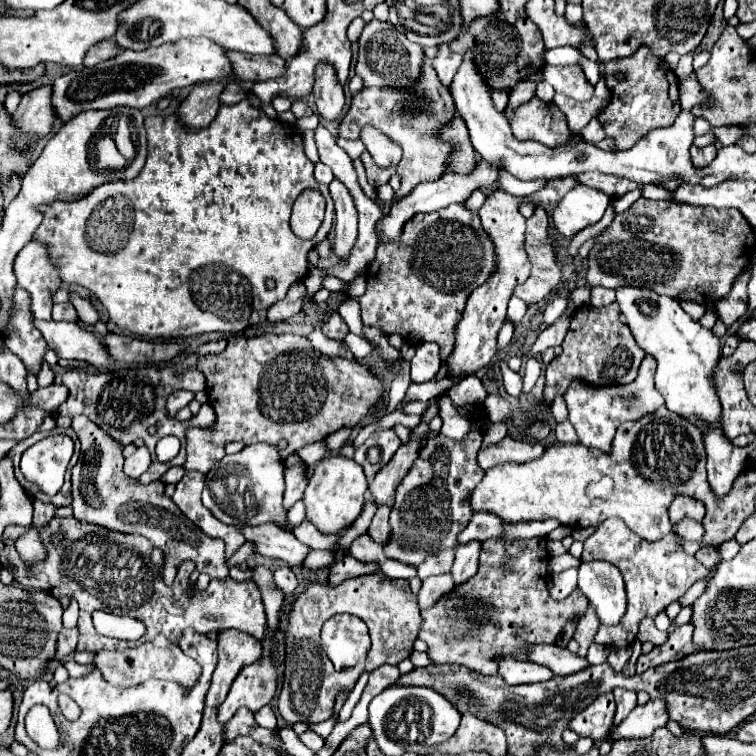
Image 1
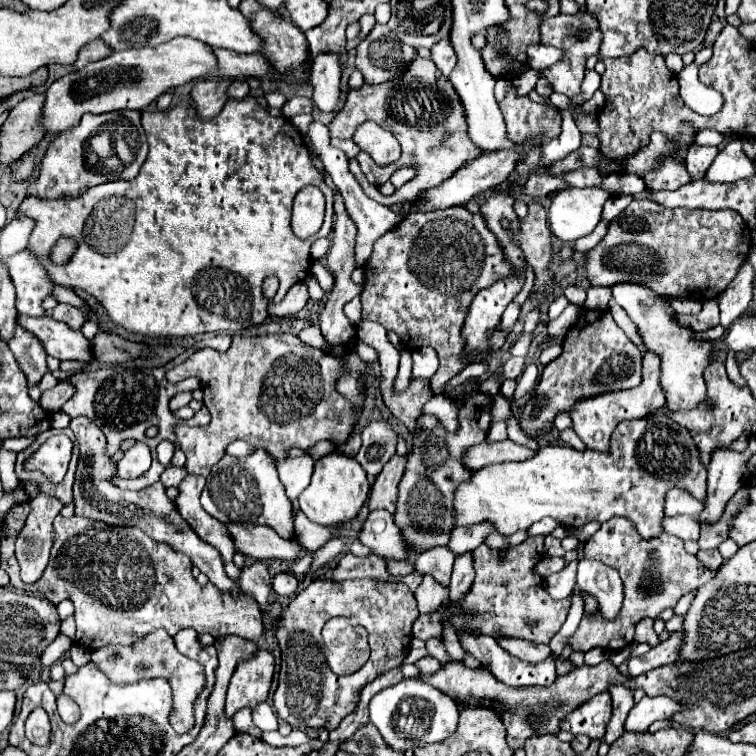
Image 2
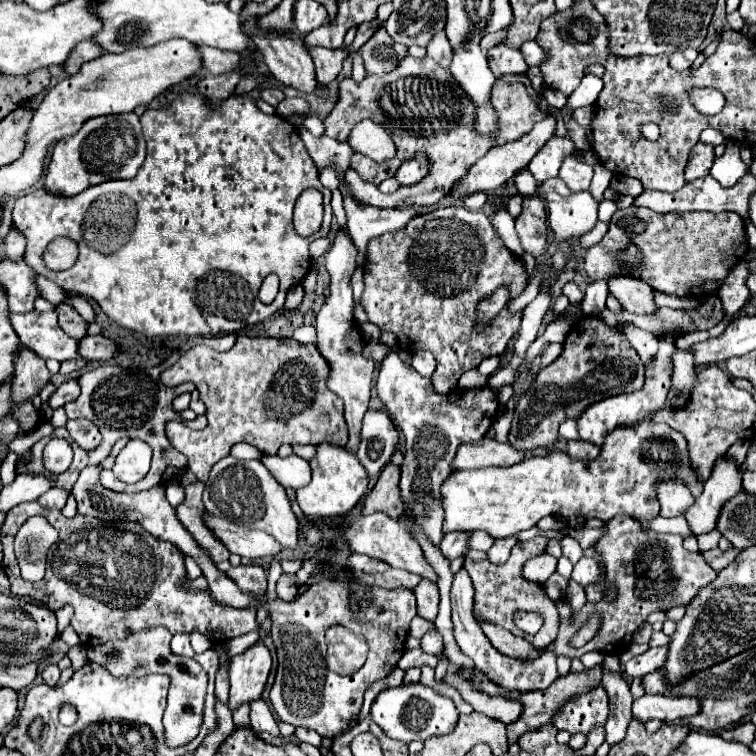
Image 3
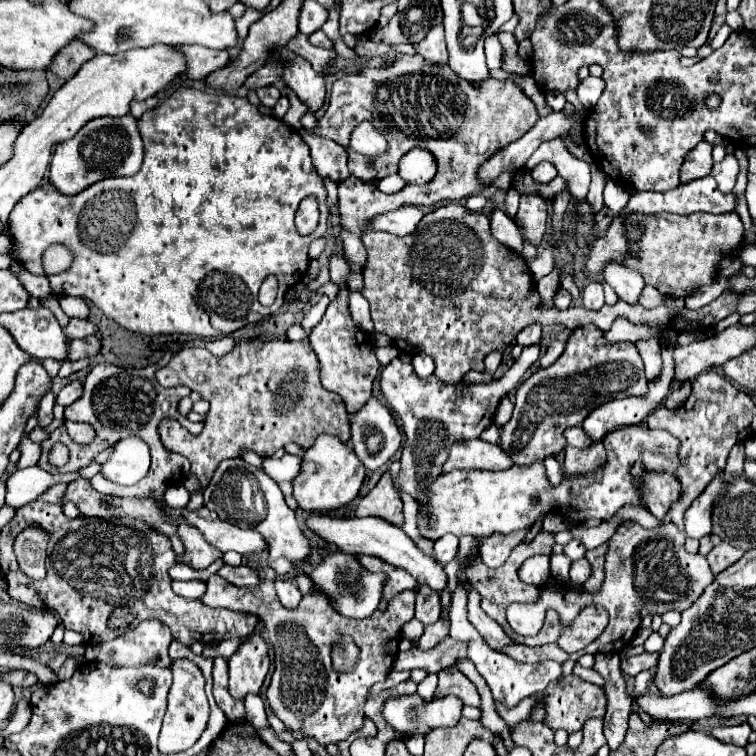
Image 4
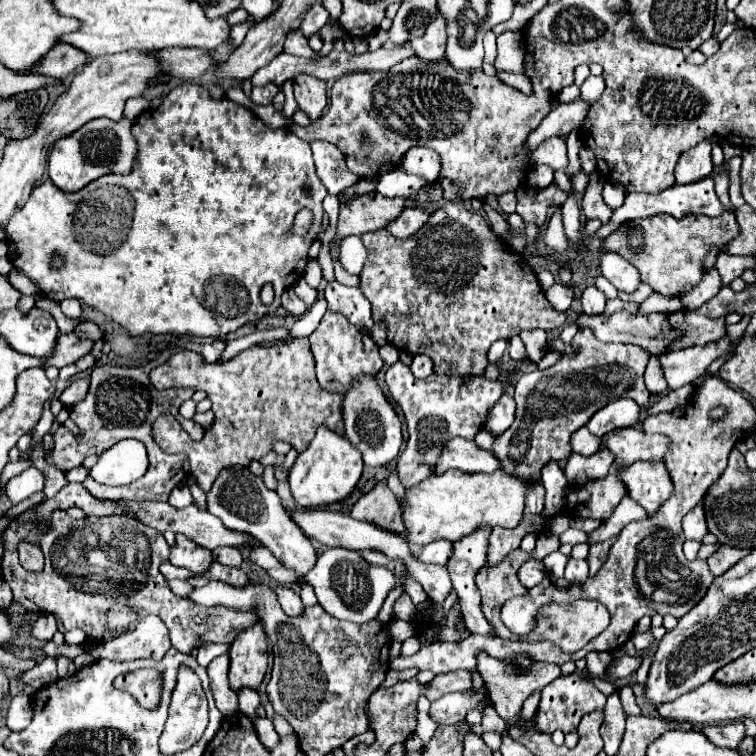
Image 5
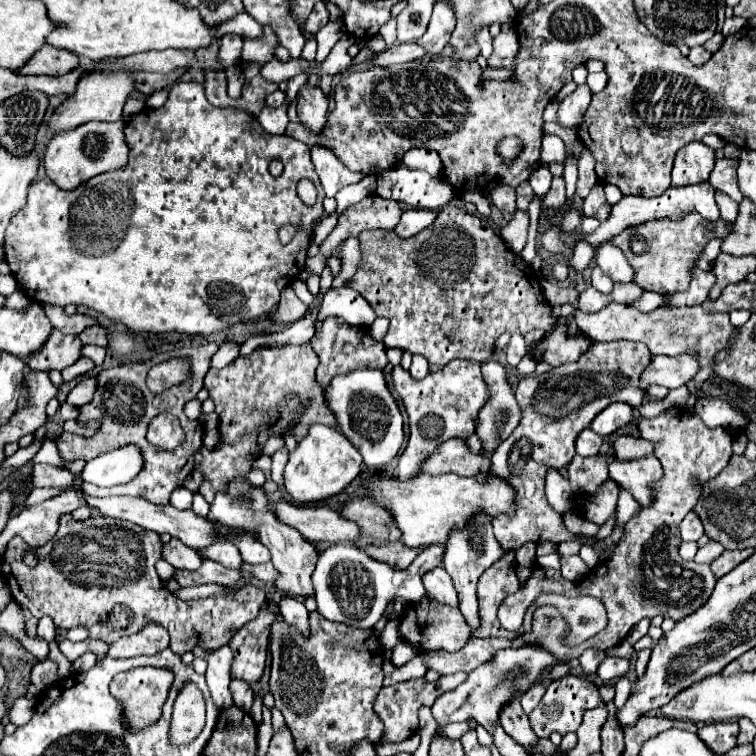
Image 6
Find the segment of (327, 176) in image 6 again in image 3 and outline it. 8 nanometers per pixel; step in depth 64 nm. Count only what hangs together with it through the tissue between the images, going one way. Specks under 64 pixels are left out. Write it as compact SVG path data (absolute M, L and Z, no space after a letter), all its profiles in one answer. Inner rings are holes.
M300 126L300 136L302 136L314 164L320 170L322 170L322 166L330 168L332 164L340 164L340 170L346 170L350 166L350 158L354 154L354 150L348 142L336 142L334 138L328 138L328 136L324 136L324 140L314 140L314 136L304 126Z

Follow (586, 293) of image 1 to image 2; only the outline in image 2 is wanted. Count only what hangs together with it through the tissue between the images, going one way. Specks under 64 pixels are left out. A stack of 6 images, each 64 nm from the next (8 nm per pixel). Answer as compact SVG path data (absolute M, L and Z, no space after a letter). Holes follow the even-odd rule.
M568 286L568 288L564 290L564 296L568 298L568 302L572 302L572 304L576 304L576 306L582 308L582 304L584 304L584 300L586 300L586 290L580 288L580 286Z

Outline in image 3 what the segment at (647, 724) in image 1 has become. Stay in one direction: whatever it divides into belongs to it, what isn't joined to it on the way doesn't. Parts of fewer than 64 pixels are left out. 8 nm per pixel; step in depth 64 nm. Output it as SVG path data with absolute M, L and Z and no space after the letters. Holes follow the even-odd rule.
M644 694L642 698L634 700L632 706L632 718L646 724L648 720L662 720L662 722L672 722L684 716L692 716L700 710L696 698L680 696L680 698L670 698L670 696L648 696Z

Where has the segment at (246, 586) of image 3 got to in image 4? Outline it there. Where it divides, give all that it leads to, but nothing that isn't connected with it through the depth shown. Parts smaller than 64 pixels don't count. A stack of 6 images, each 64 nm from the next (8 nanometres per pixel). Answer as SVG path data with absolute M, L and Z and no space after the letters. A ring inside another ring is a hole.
M224 566L218 570L218 574L236 586L256 586L262 582L262 578L258 576L258 570L248 568L248 566L238 566L238 568Z

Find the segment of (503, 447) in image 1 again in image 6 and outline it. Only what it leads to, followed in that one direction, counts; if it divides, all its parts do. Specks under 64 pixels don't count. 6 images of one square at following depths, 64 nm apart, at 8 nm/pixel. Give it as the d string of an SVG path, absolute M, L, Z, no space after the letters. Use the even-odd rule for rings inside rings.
M452 438L446 440L426 462L424 472L426 474L446 474L454 472L458 476L476 476L480 472L490 472L490 458L484 454L476 454L470 450L470 446L460 440Z

